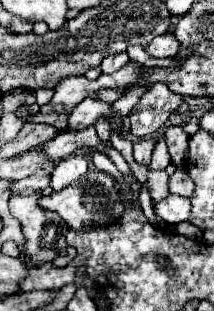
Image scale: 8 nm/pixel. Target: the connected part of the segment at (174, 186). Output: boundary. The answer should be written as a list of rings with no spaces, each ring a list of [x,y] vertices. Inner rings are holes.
[[[178,167],[176,173],[170,177],[170,193],[178,193],[182,197],[192,197],[194,183],[192,183],[190,175],[186,173],[186,169]]]

